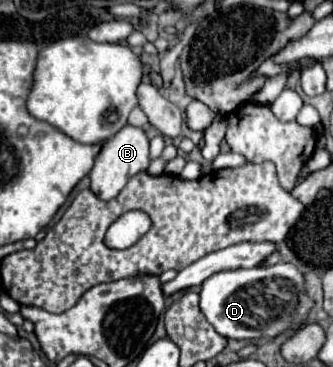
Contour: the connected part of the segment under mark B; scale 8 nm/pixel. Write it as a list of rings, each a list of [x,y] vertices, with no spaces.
[[[127,124],[113,138],[109,138],[105,142],[105,146],[101,148],[101,152],[95,160],[95,166],[89,174],[91,190],[101,200],[113,200],[123,190],[123,186],[129,182],[129,178],[139,172],[145,172],[147,166],[149,166],[149,140],[141,128]]]

